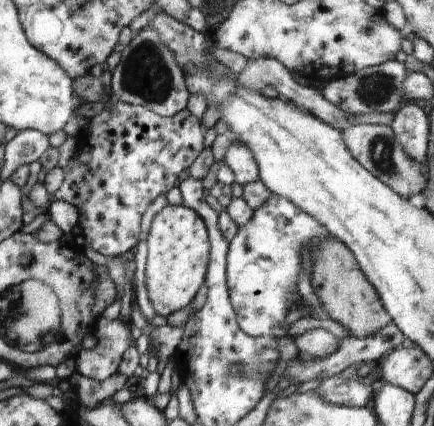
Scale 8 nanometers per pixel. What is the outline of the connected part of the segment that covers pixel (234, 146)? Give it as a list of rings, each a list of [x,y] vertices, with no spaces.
[[[232,142],[229,145],[223,163],[231,168],[235,182],[241,186],[253,184],[259,179],[259,170],[257,170],[255,158],[253,158],[251,150],[247,146],[243,146],[241,142]]]

